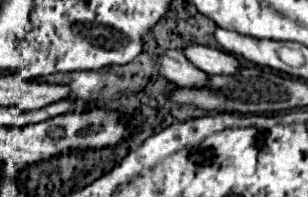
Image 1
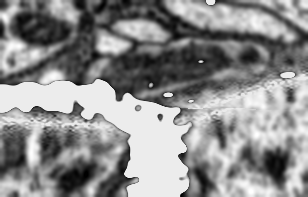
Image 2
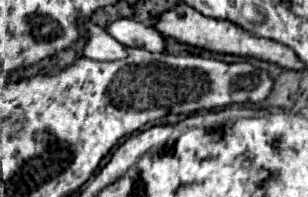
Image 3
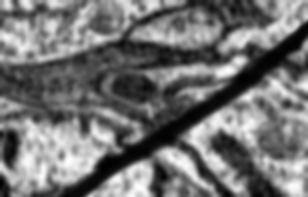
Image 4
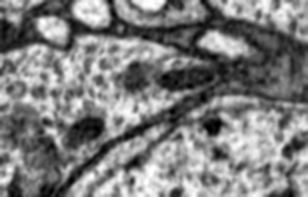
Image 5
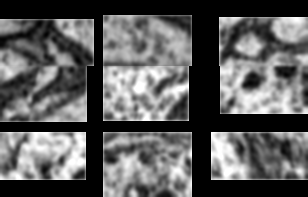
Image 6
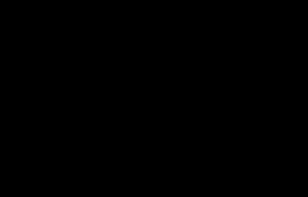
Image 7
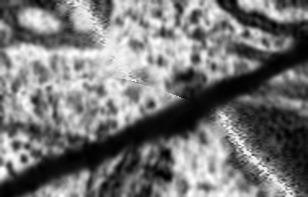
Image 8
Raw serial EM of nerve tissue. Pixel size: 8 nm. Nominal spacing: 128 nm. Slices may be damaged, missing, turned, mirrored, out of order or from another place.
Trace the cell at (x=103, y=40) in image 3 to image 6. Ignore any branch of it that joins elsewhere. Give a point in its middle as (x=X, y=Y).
(x=247, y=44)

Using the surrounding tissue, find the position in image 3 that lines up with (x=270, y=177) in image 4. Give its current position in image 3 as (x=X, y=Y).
(x=33, y=164)

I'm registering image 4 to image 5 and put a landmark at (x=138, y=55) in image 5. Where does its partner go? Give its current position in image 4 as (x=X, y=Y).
(x=188, y=97)

